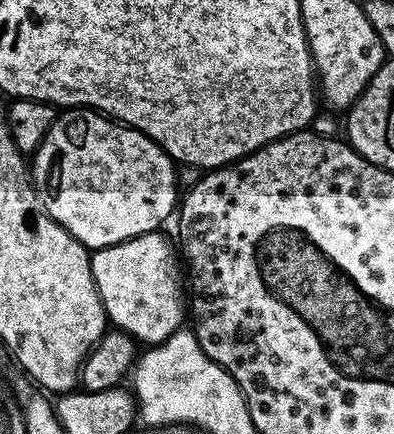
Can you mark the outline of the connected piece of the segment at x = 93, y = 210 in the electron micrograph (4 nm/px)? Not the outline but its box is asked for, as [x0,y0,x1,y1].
[31,107,177,252]

